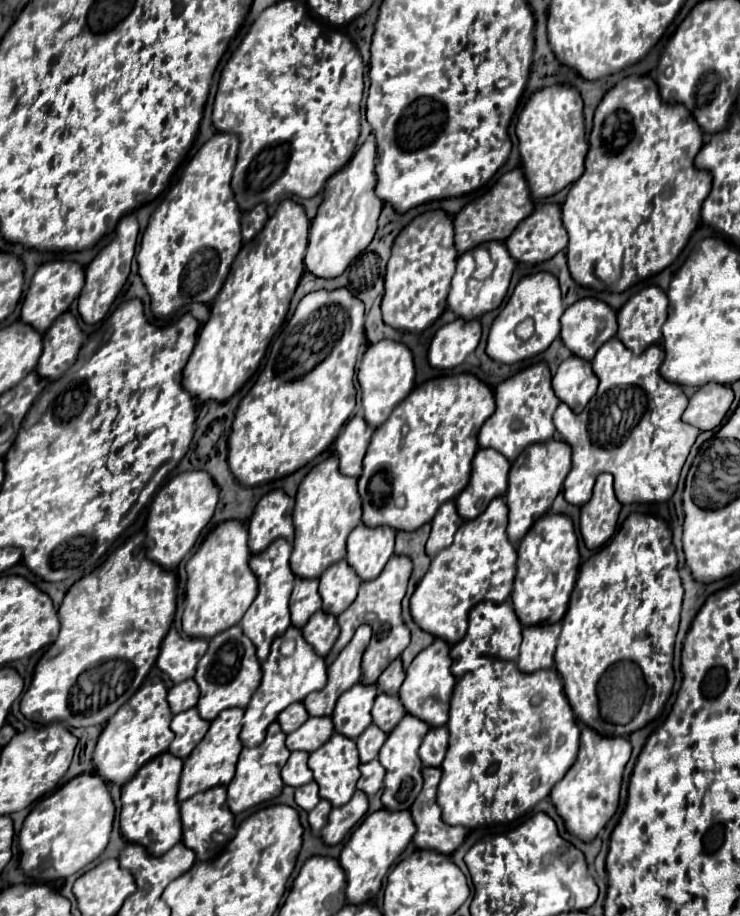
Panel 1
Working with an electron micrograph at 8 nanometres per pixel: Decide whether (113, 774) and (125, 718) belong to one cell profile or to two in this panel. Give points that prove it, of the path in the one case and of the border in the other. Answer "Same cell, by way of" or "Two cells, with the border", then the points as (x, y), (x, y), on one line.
Same cell, by way of (110, 732)

